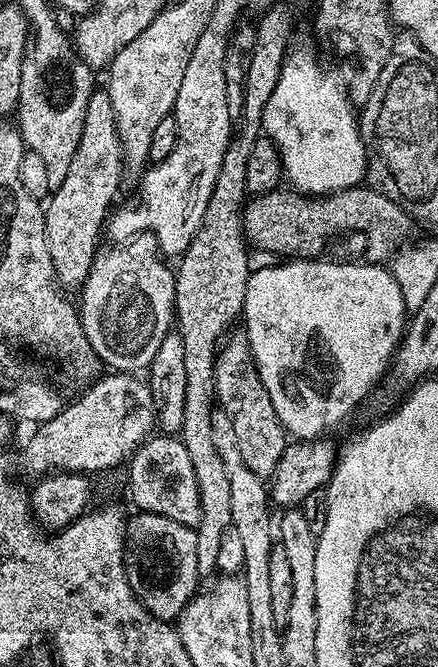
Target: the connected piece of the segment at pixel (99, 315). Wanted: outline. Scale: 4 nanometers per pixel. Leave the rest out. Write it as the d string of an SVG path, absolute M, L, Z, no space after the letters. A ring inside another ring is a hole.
M141 234L119 246L108 247L112 248L97 251L90 274L79 289L80 321L101 365L109 364L116 374L136 374L139 368L147 369L154 354L158 354L158 346L162 346L162 338L173 327L176 278L173 269L163 264L151 235Z

